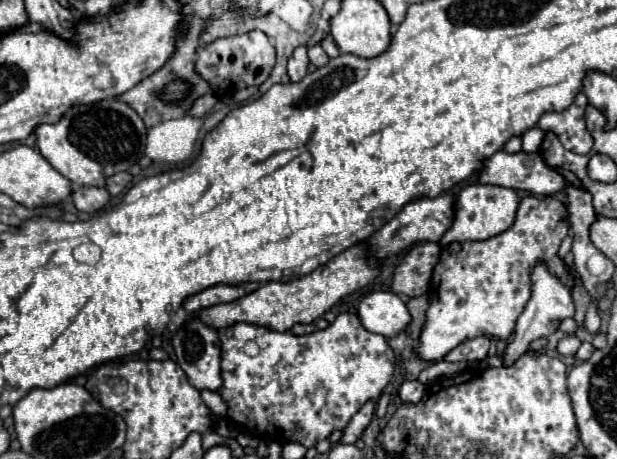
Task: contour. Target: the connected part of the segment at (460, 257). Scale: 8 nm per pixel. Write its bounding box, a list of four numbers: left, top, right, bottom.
[414,197,572,363]

